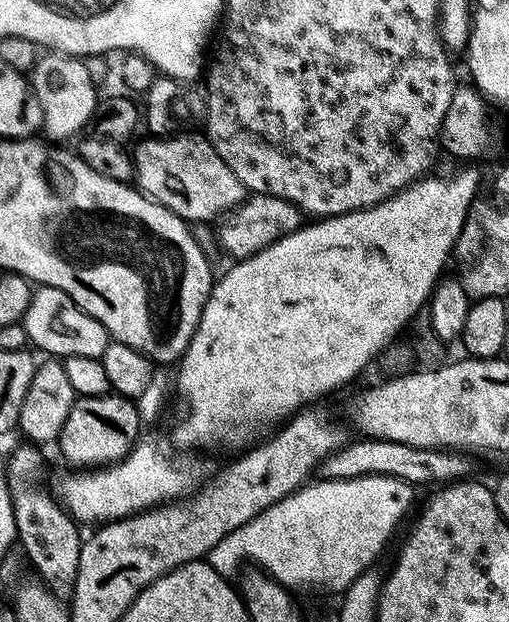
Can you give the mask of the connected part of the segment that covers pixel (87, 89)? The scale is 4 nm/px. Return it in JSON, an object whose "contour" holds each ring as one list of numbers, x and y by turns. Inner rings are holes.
{"contour":[[45,53,30,73,30,81,45,114,43,133,51,141,62,142,72,134,79,135,89,125,97,108,98,88,83,59,65,53]]}

